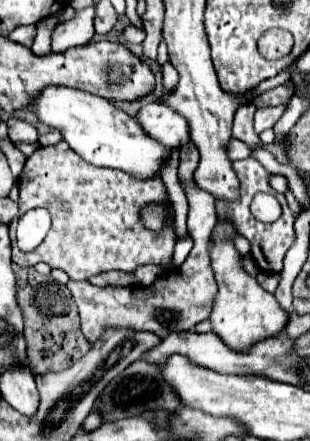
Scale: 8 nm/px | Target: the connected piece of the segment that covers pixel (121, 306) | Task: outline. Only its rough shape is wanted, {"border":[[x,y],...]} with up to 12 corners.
{"border":[[180,149],[194,247],[152,285],[68,281],[82,333],[188,331],[212,313],[214,197],[194,189],[198,149]]}

